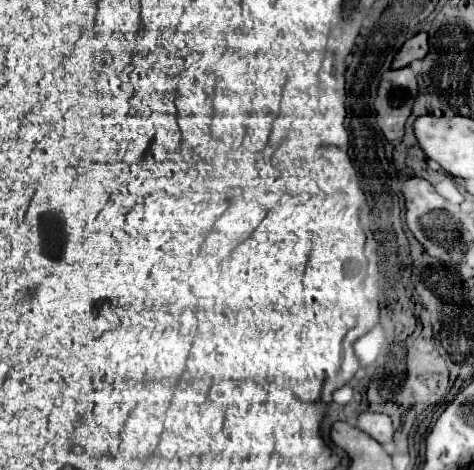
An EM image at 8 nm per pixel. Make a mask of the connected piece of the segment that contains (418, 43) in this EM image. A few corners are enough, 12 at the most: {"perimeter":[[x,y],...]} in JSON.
{"perimeter":[[428,33],[408,39],[392,61],[406,67],[428,55]]}

